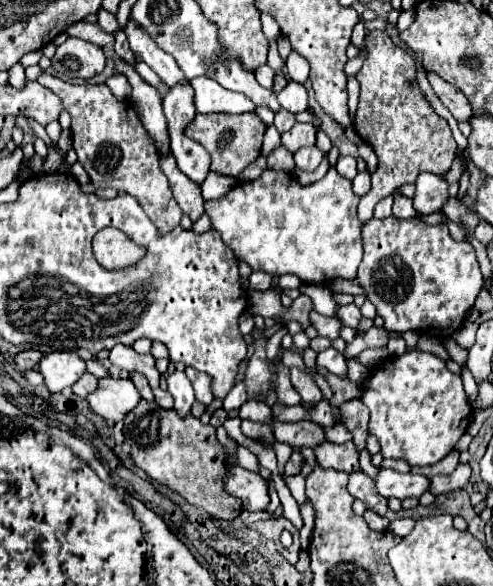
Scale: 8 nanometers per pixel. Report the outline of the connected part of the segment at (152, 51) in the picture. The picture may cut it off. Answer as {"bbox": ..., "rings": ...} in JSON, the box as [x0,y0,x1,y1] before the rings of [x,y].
{"bbox":[125,21,189,89],"rings":[[[133,21],[127,23],[125,33],[127,33],[127,39],[131,43],[133,53],[139,55],[159,75],[159,79],[163,81],[163,85],[167,89],[175,87],[177,83],[179,85],[189,83],[187,77],[183,75],[183,71],[179,69],[177,61],[169,53],[165,53],[163,49],[159,49],[151,39],[147,39],[145,33],[143,33],[143,29],[139,29]]]}

